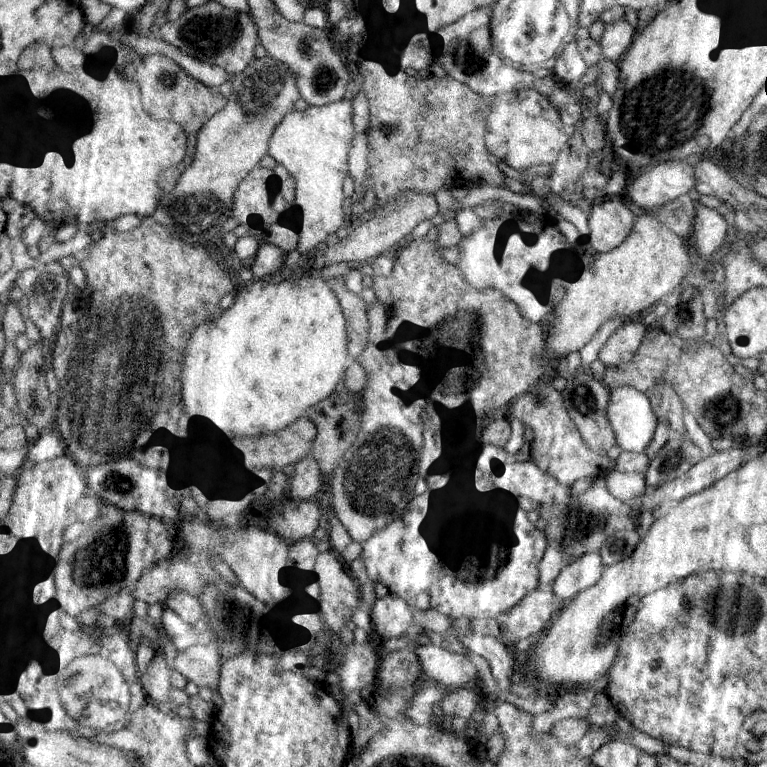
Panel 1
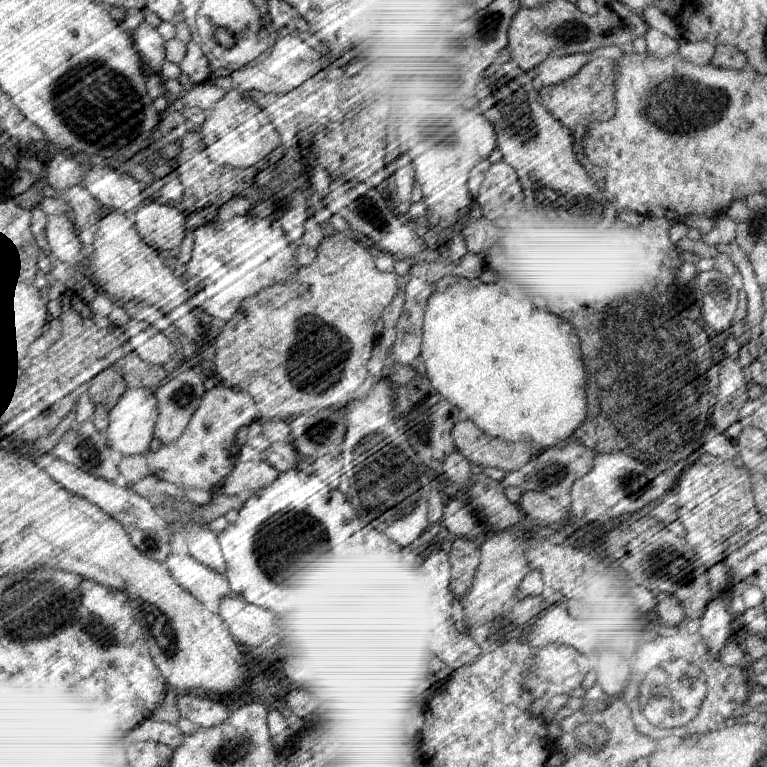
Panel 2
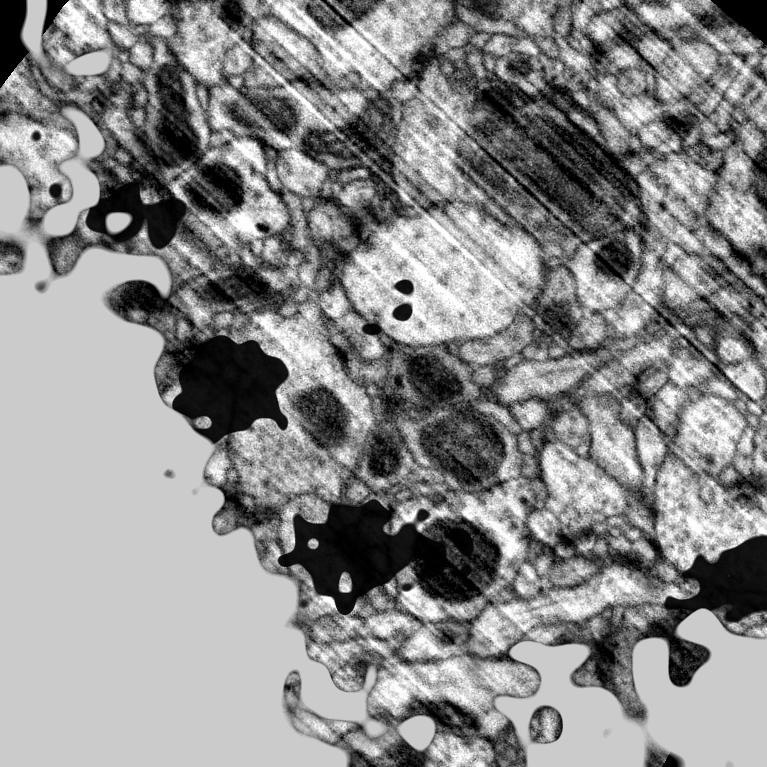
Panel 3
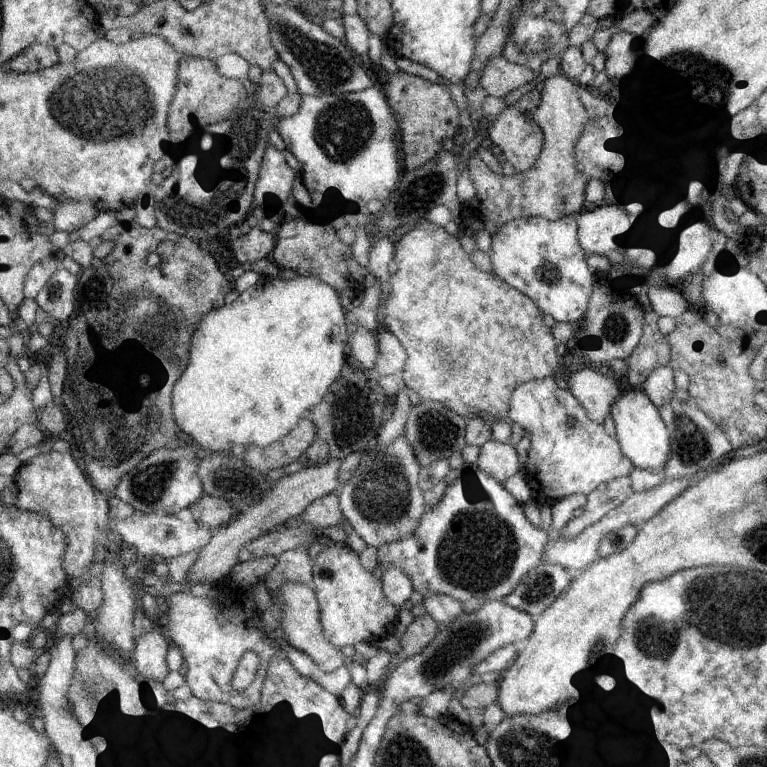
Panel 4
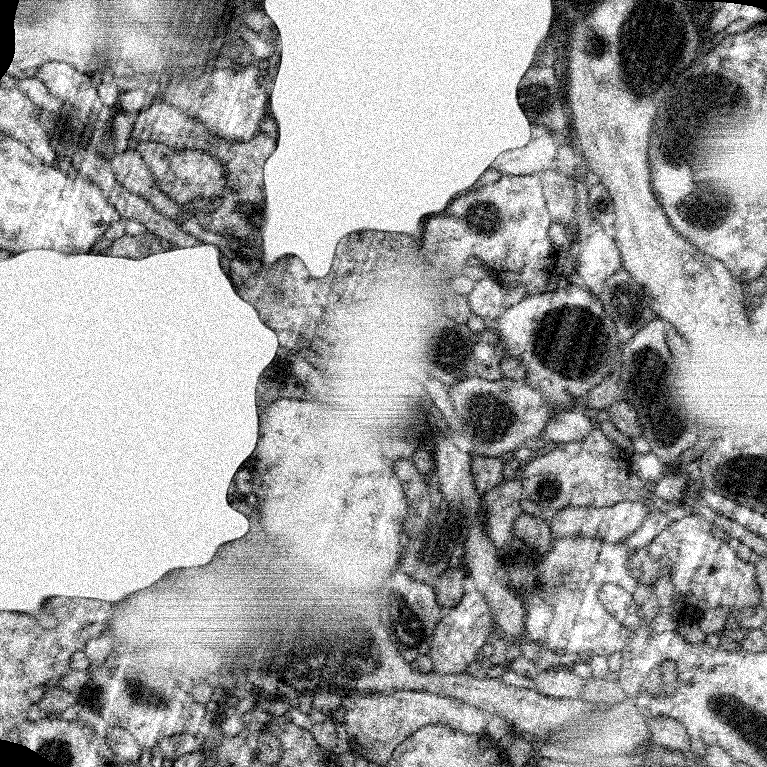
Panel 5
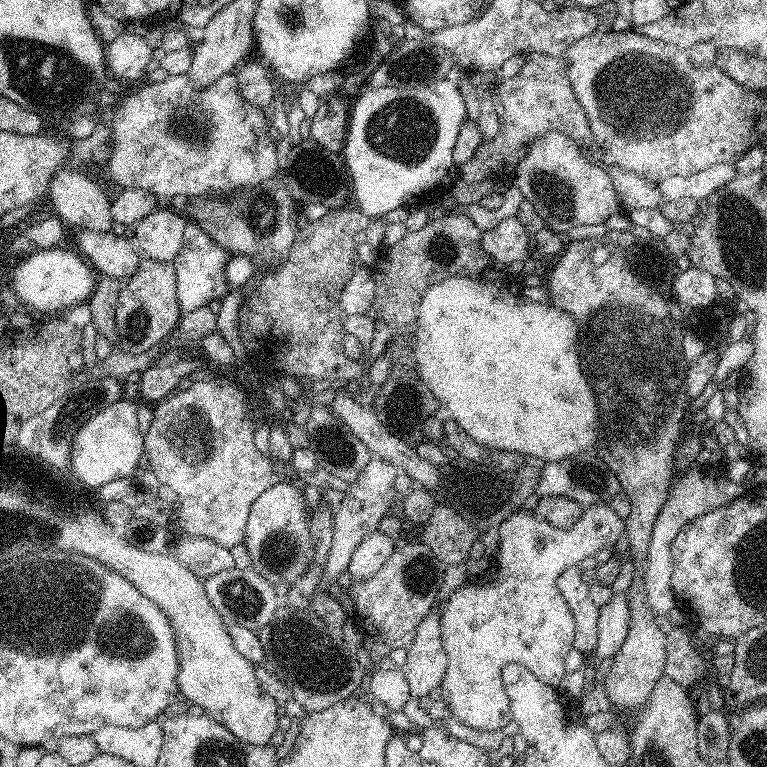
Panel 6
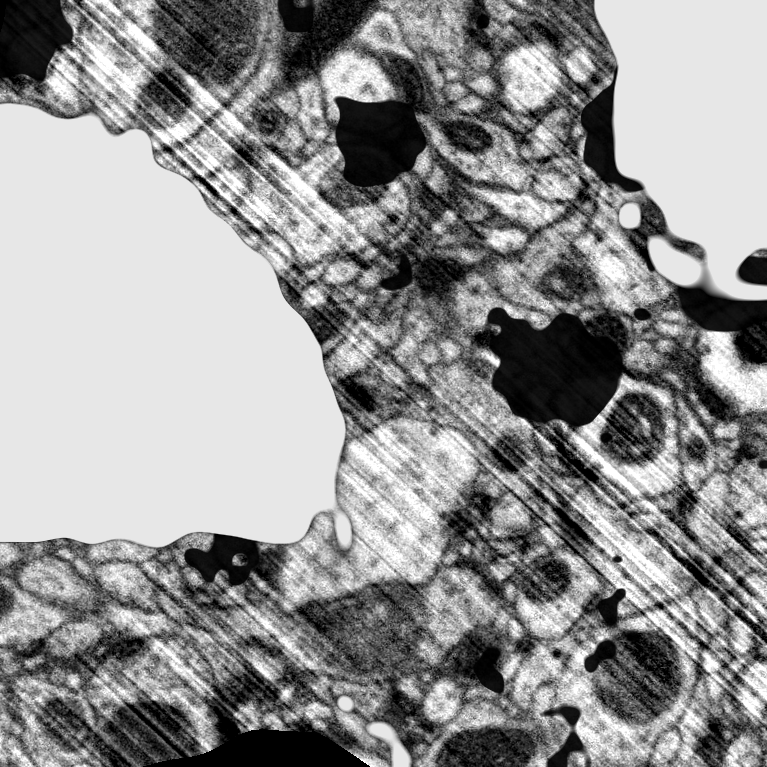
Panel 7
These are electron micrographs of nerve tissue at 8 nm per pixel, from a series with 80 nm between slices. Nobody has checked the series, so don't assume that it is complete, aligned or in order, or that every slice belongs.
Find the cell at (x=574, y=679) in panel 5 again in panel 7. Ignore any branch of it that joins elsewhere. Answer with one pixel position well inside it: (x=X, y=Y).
(x=126, y=583)

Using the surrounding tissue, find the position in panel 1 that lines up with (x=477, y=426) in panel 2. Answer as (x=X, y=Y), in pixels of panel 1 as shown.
(x=289, y=426)

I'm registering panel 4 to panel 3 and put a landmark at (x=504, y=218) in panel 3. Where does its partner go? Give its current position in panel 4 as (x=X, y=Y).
(x=178, y=374)

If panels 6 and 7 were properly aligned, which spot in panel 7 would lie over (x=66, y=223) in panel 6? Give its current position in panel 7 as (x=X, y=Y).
(x=584, y=90)

